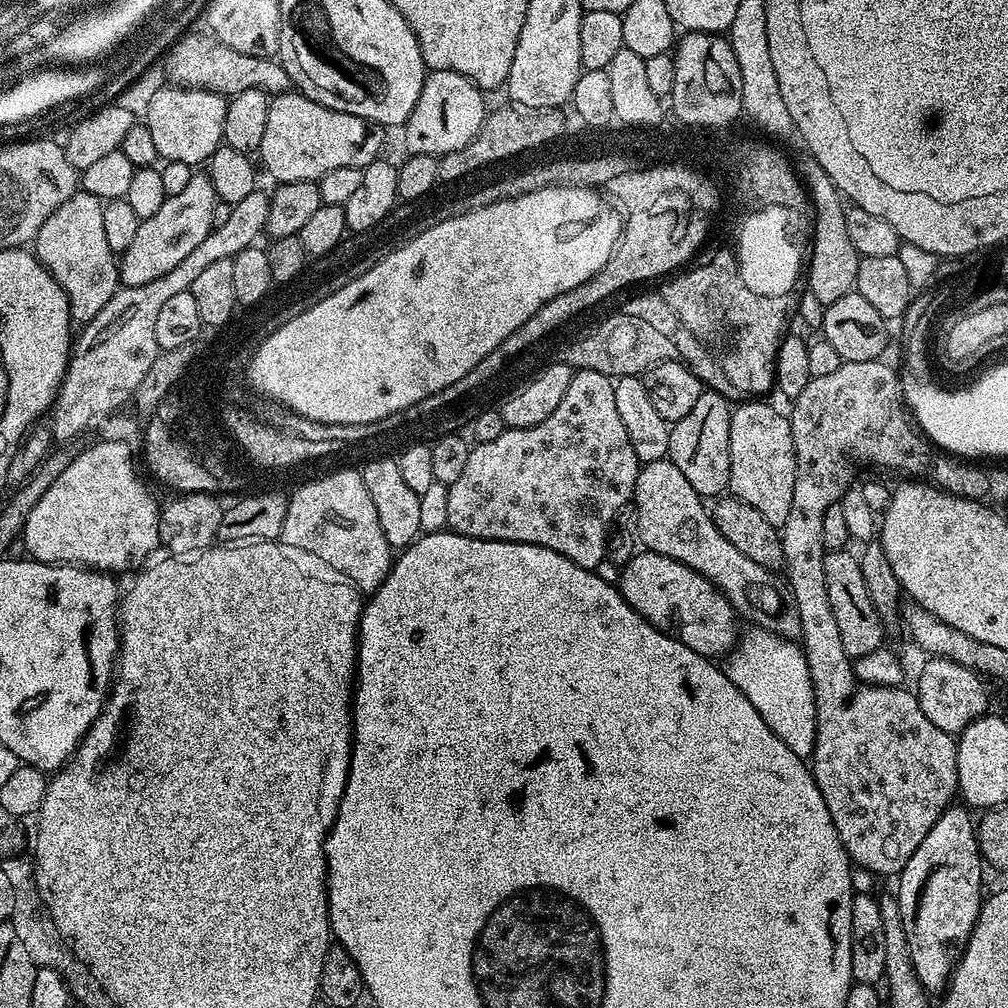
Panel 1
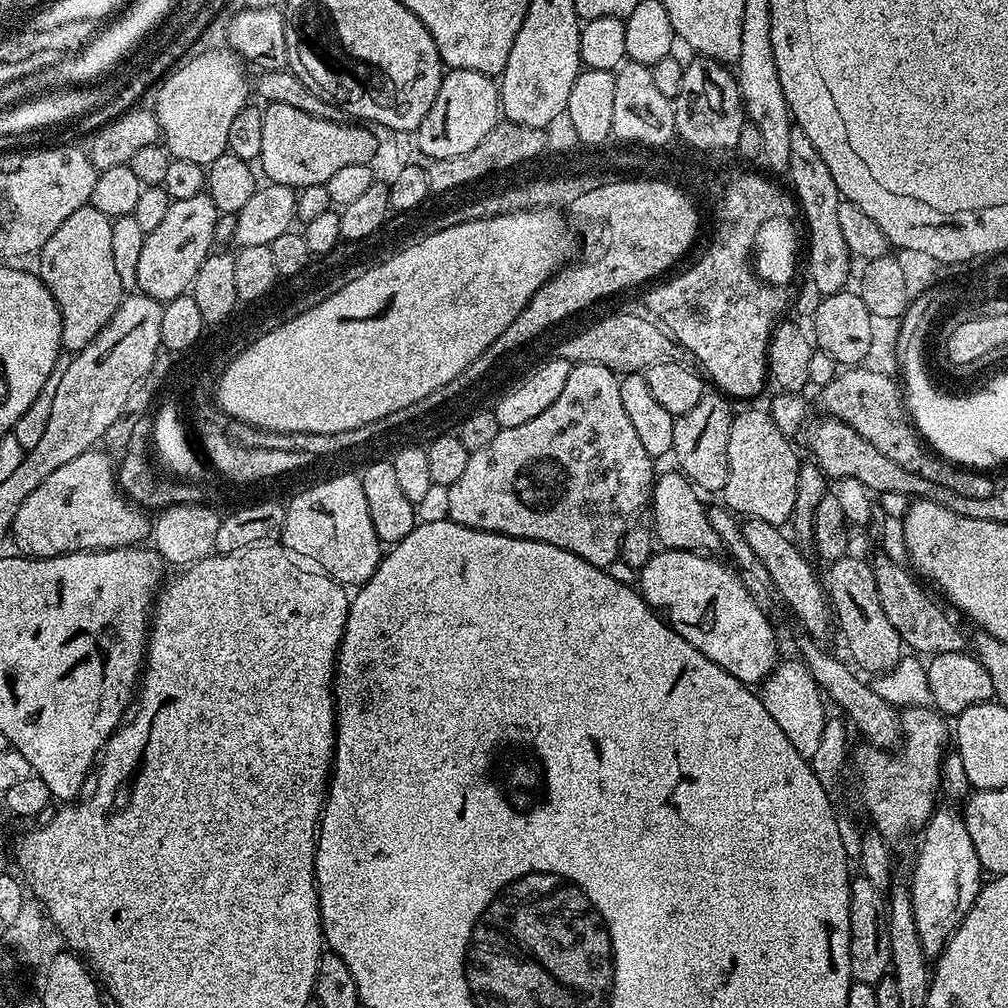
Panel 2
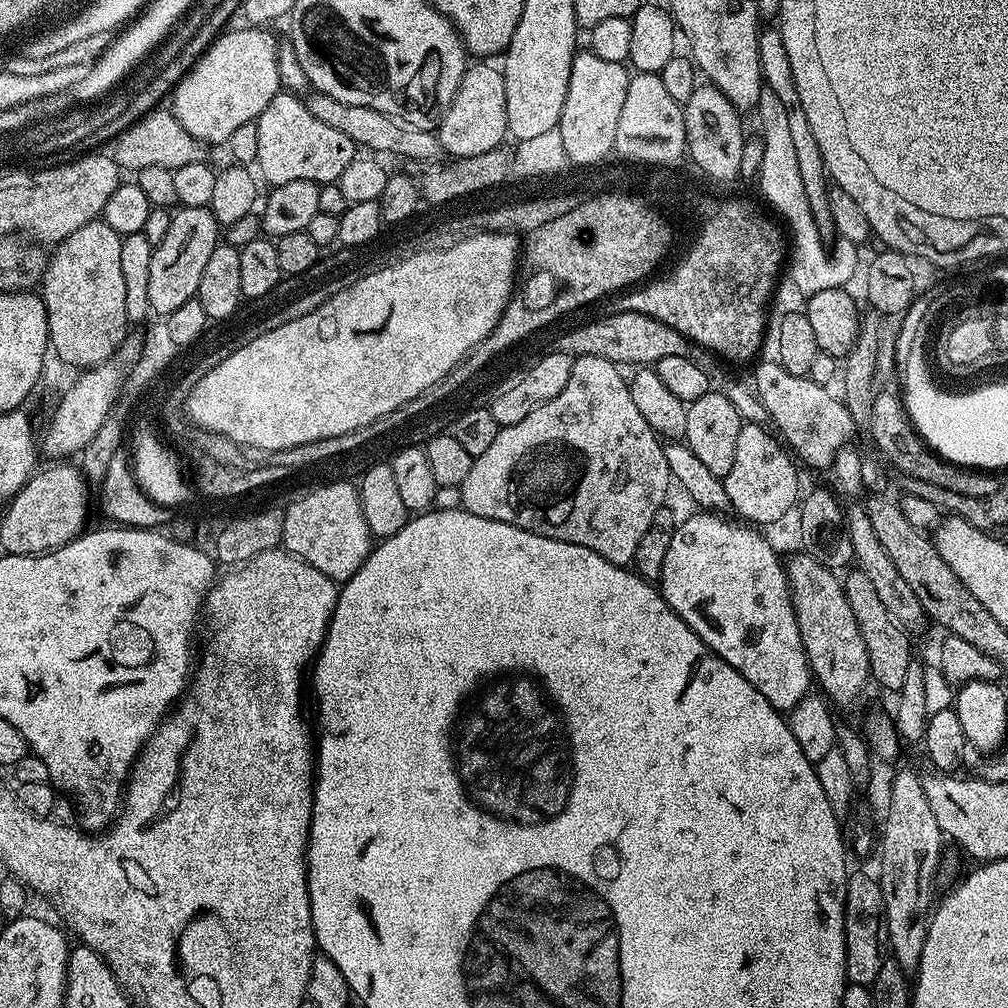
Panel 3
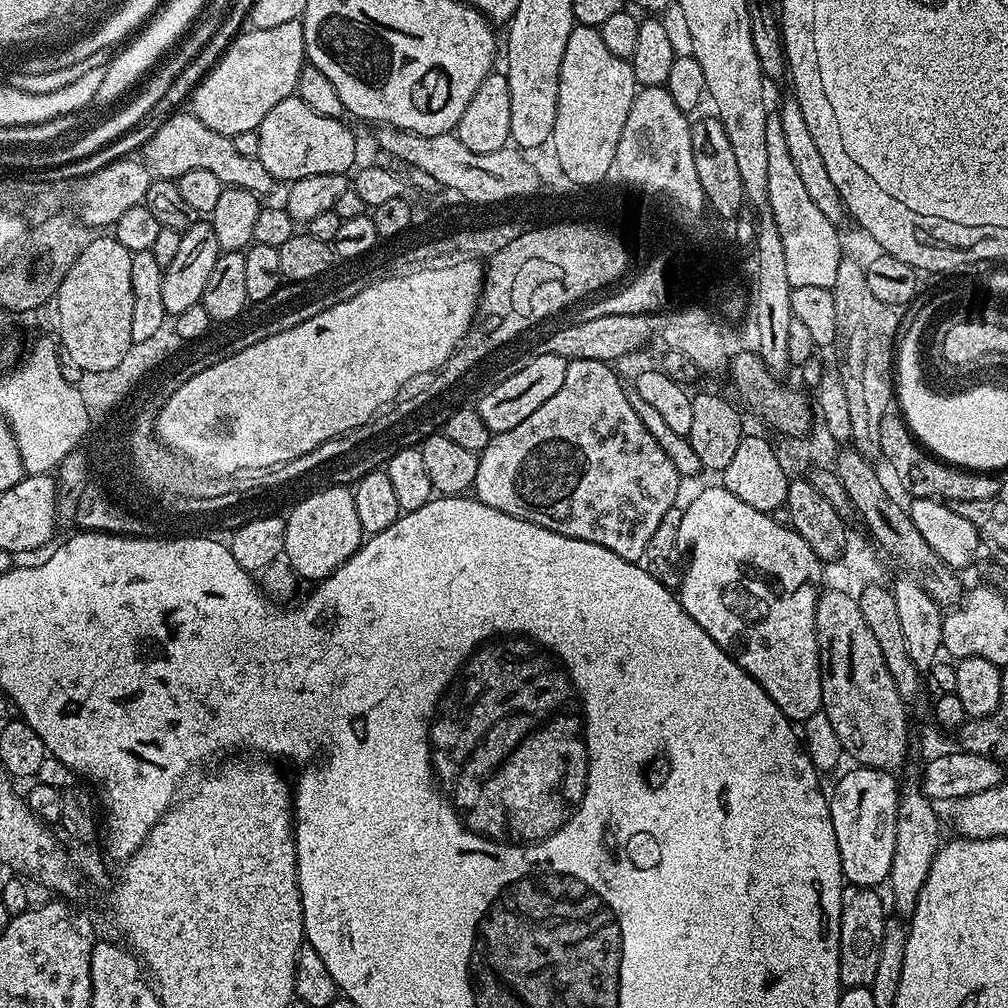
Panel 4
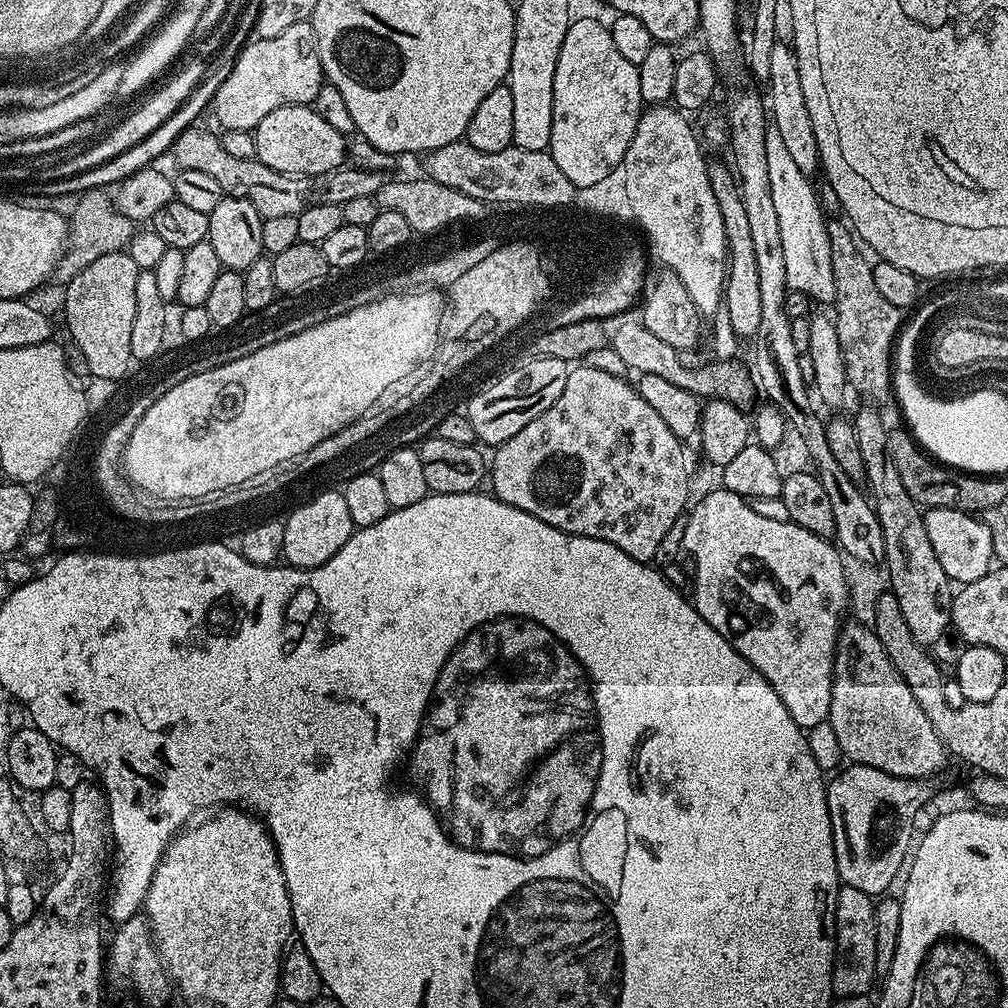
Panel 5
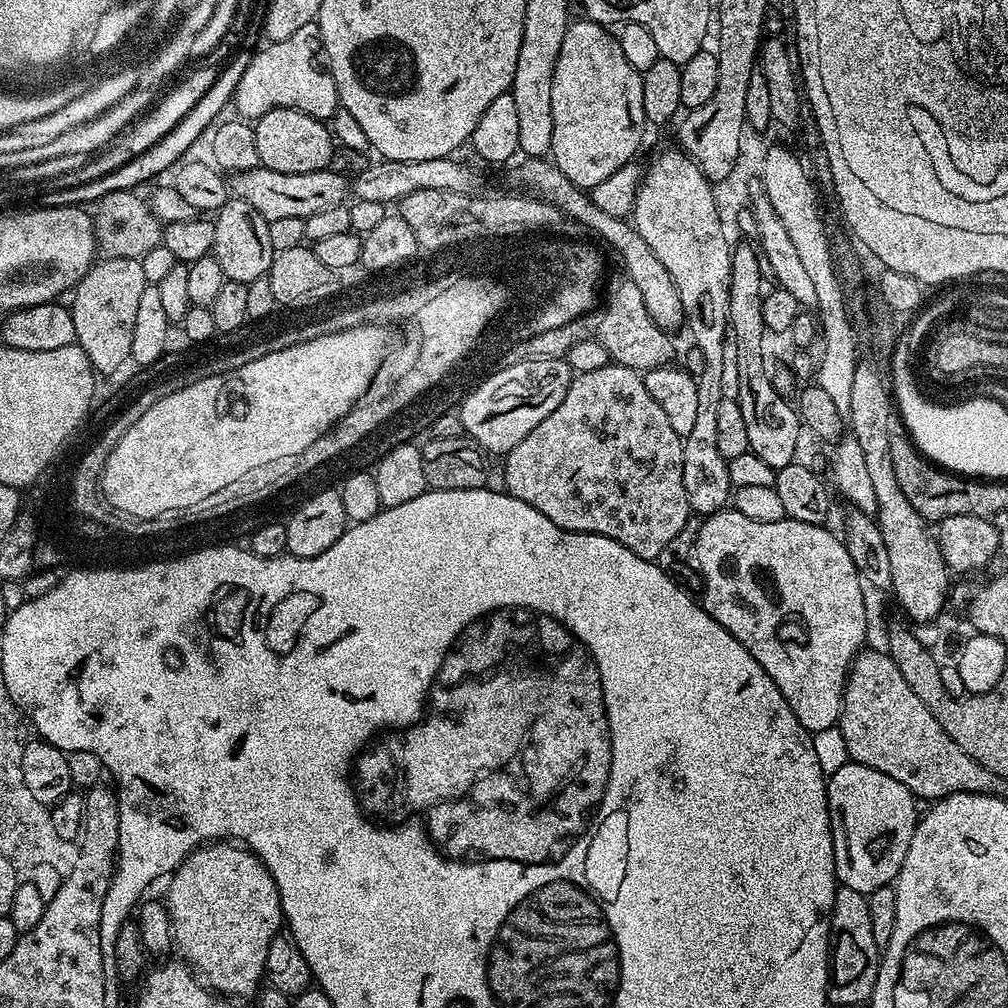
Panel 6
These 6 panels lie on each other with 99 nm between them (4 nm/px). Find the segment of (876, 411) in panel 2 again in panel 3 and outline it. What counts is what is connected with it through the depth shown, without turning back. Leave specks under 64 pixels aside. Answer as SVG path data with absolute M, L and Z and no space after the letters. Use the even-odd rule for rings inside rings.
M884 390L877 391L866 428L867 431L872 431L872 440L876 443L877 450L901 472L901 477L918 482L931 482L933 486L942 486L945 490L954 490L957 494L967 496L989 496L994 494L994 490L998 490L1001 481L999 475L988 470L952 464L937 455L921 439L899 395L895 396L894 393Z

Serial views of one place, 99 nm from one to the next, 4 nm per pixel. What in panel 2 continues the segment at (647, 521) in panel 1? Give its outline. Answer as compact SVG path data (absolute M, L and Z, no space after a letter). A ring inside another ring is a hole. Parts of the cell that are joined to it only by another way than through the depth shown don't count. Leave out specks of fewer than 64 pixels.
M679 470L664 472L655 477L650 489L650 509L652 508L651 527L654 536L660 540L665 549L676 548L679 552L698 552L716 554L721 551L721 540L710 526L708 508L703 504L701 493L697 491L691 480Z

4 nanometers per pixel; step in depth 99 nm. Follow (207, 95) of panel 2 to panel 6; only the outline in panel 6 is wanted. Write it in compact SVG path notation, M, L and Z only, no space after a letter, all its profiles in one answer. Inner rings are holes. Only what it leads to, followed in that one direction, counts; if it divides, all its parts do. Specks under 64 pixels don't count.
M313 22L302 26L298 34L290 34L290 38L282 38L282 42L268 42L263 46L265 48L261 52L258 50L252 52L252 60L246 66L236 87L234 108L240 111L237 113L243 119L255 122L275 108L297 108L298 111L306 113L315 120L331 121L332 115L340 107L340 95L326 63L324 44L320 41L319 23Z

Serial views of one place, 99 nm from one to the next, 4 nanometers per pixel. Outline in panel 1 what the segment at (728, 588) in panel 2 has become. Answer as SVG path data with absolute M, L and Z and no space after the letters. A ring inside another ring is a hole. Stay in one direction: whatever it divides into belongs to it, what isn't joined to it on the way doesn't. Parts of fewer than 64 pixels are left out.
M637 551L623 565L624 572L618 579L618 587L625 602L644 620L650 621L661 632L667 632L681 640L690 650L709 658L720 658L732 651L737 639L738 613L702 574L674 558L666 558L657 552Z

